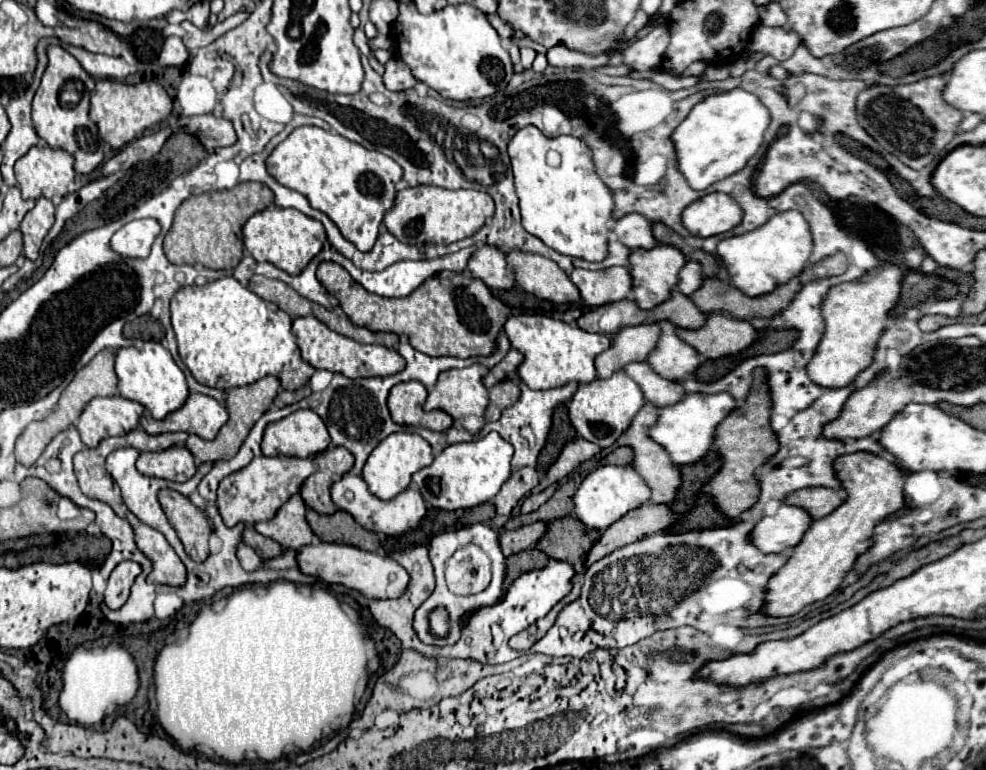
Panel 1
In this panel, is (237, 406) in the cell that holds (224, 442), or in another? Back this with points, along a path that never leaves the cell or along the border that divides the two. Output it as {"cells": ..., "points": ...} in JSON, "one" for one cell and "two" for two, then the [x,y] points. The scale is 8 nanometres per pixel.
{"cells":"one","points":[[232,424]]}

